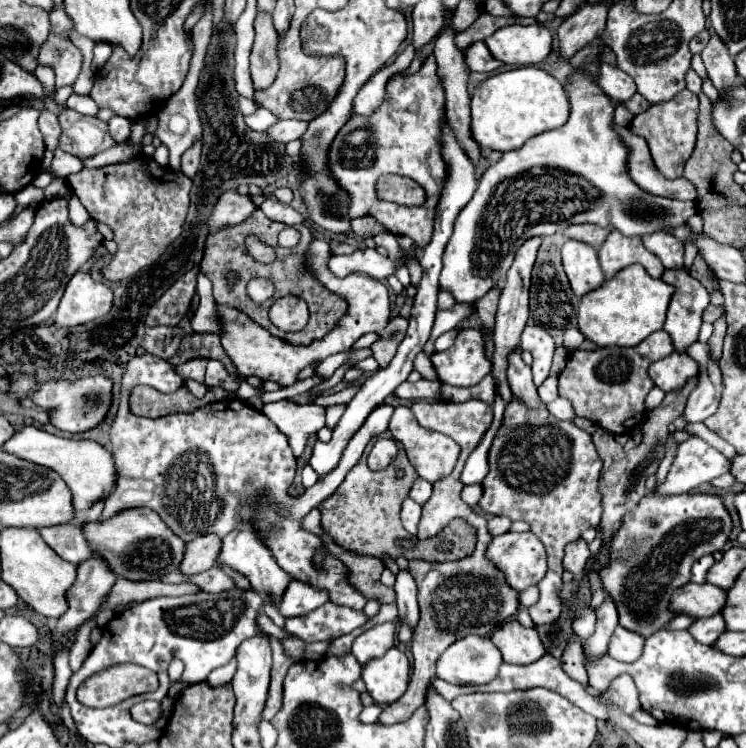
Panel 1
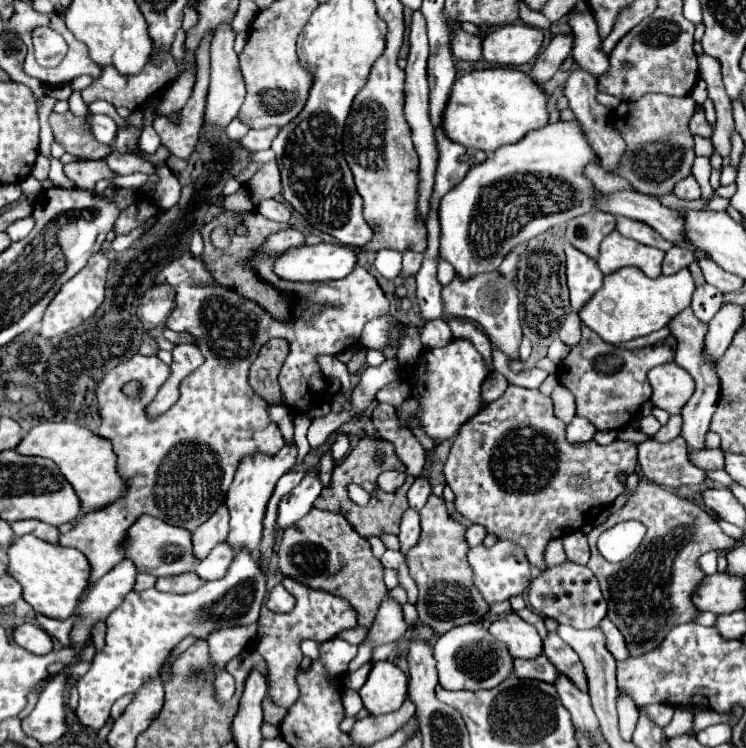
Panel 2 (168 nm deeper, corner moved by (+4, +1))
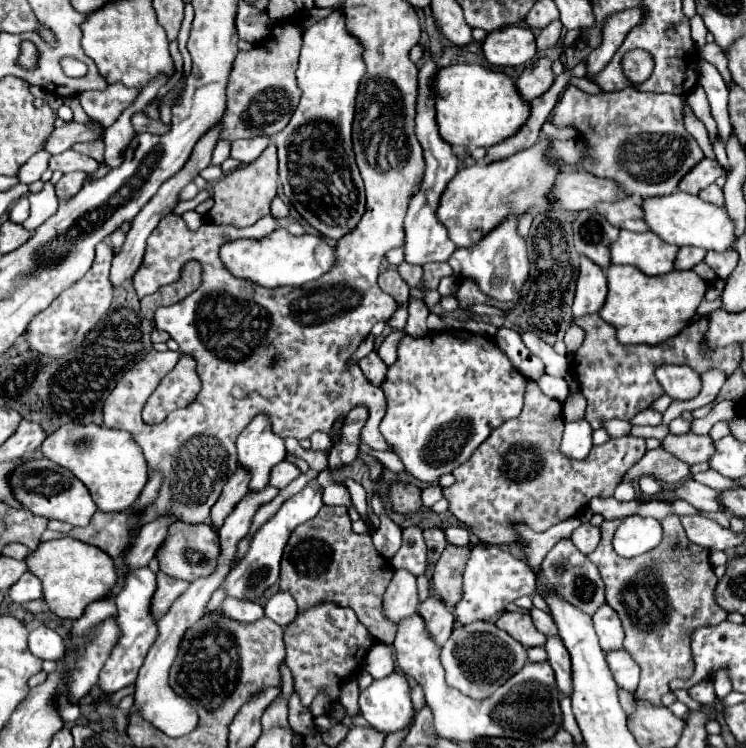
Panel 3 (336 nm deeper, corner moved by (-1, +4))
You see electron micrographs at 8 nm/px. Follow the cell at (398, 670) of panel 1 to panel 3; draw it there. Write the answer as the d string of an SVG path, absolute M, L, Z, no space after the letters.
M390 674L374 680L360 692L360 710L372 728L378 732L398 732L412 724L414 706L410 702L410 686L404 674Z

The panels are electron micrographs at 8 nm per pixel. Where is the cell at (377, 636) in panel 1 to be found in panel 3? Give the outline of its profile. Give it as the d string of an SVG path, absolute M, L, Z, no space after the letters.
M394 570L394 578L384 594L384 610L392 622L414 614L418 610L416 576L408 570Z

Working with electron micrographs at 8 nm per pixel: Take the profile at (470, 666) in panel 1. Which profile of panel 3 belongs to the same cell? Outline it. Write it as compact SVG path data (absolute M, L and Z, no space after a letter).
M472 622L468 626L454 628L440 658L446 670L446 682L474 700L484 700L494 694L494 690L498 690L528 662L526 650L492 622Z

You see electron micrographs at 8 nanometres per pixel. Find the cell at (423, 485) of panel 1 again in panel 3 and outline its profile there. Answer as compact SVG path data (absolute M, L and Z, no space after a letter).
M430 484L422 490L422 502L426 508L430 508L434 502L438 502L442 498L442 488L438 484Z

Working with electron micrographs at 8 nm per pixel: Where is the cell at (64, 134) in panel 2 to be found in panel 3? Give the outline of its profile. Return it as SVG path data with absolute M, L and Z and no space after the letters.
M82 142L82 144L74 144L72 146L76 152L80 152L80 154L86 154L86 156L90 156L90 158L94 158L96 162L102 162L102 158L104 158L104 142Z

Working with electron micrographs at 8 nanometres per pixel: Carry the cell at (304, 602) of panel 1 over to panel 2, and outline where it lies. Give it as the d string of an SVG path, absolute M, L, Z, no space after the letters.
M277 585L265 601L265 605L275 613L289 613L295 607L295 603L297 603L295 597L283 585Z

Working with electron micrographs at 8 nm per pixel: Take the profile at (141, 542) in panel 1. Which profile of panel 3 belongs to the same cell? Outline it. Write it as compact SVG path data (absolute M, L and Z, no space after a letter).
M174 522L170 526L166 542L158 550L158 560L160 560L160 570L166 572L172 578L194 582L202 578L204 574L212 574L214 566L218 562L220 554L220 542L218 542L218 532L212 530L208 524L186 524L186 522Z

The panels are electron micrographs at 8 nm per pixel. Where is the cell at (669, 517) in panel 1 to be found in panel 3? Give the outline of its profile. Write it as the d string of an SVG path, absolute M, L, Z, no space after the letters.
M678 516L660 520L664 528L664 540L658 548L636 556L622 558L612 550L612 532L616 532L620 520L604 520L600 524L602 540L598 548L588 556L606 584L606 602L616 610L624 628L624 648L642 668L640 684L634 696L660 706L660 698L670 692L668 682L672 678L688 678L694 662L690 652L690 634L700 626L714 626L726 620L728 612L722 610L714 598L718 578L712 572L708 560L710 550L692 544Z

